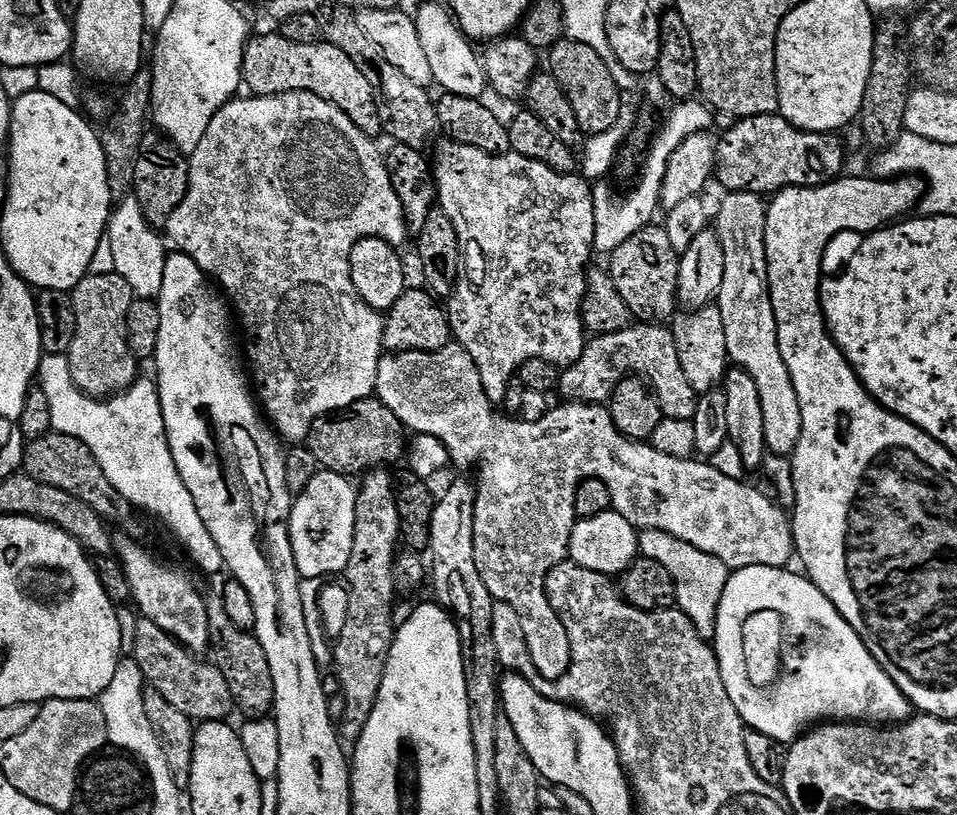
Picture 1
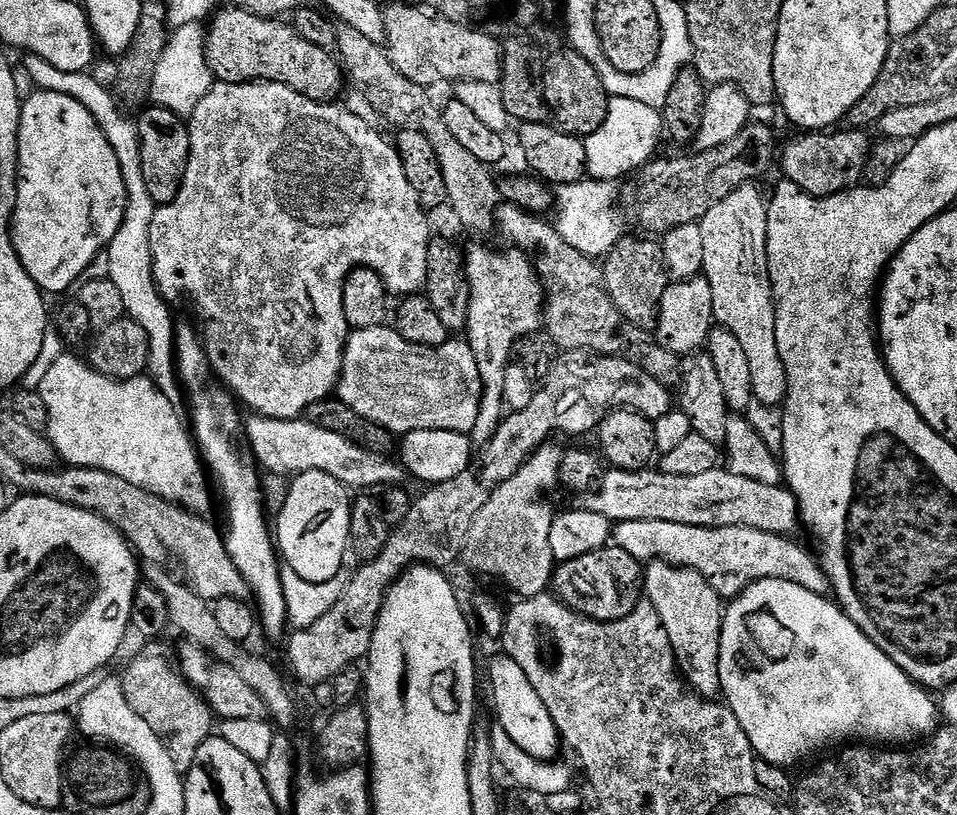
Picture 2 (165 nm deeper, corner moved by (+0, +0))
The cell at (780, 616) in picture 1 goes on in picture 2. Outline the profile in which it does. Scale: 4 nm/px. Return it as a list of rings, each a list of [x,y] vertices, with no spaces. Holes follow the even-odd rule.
[[[759,580],[754,582],[739,596],[735,597],[727,605],[724,613],[724,625],[720,635],[720,691],[727,707],[738,718],[742,730],[746,730],[746,738],[750,738],[752,750],[759,759],[779,764],[781,766],[793,766],[799,760],[815,754],[819,748],[832,744],[835,740],[848,740],[844,742],[876,742],[881,740],[884,746],[904,746],[907,740],[919,741],[929,734],[935,733],[938,728],[938,704],[931,700],[929,693],[921,685],[906,675],[890,657],[881,650],[849,616],[839,604],[833,602],[828,596],[819,596],[794,582],[785,580]]]

